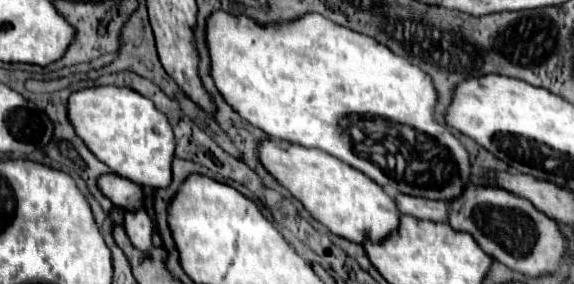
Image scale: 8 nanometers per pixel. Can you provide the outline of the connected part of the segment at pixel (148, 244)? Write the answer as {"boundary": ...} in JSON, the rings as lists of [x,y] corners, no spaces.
{"boundary":[[[146,209],[128,211],[126,219],[124,219],[124,227],[126,227],[126,233],[136,249],[140,249],[140,251],[152,249],[154,225],[152,225],[152,217],[146,213]]]}

